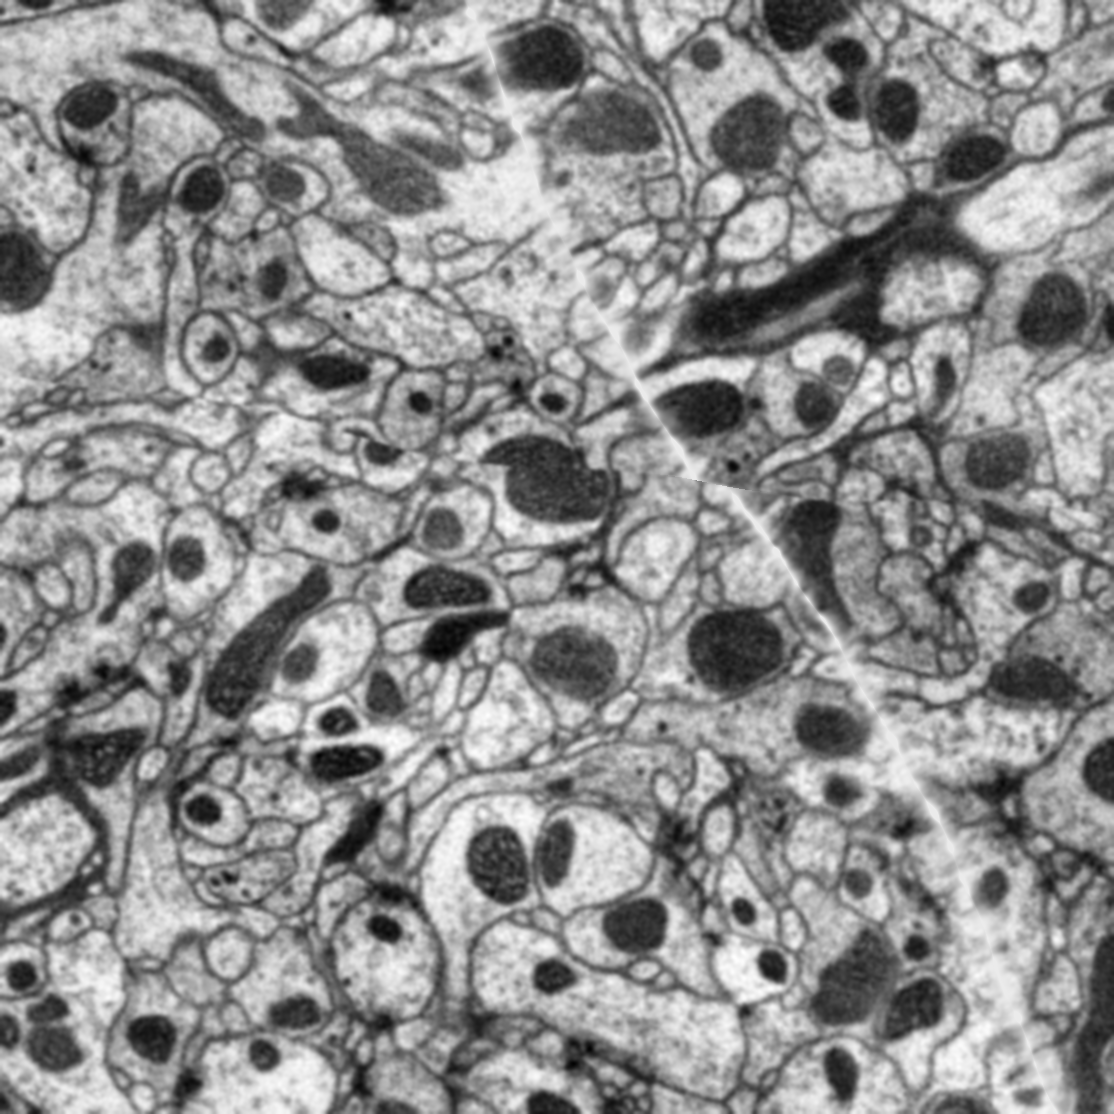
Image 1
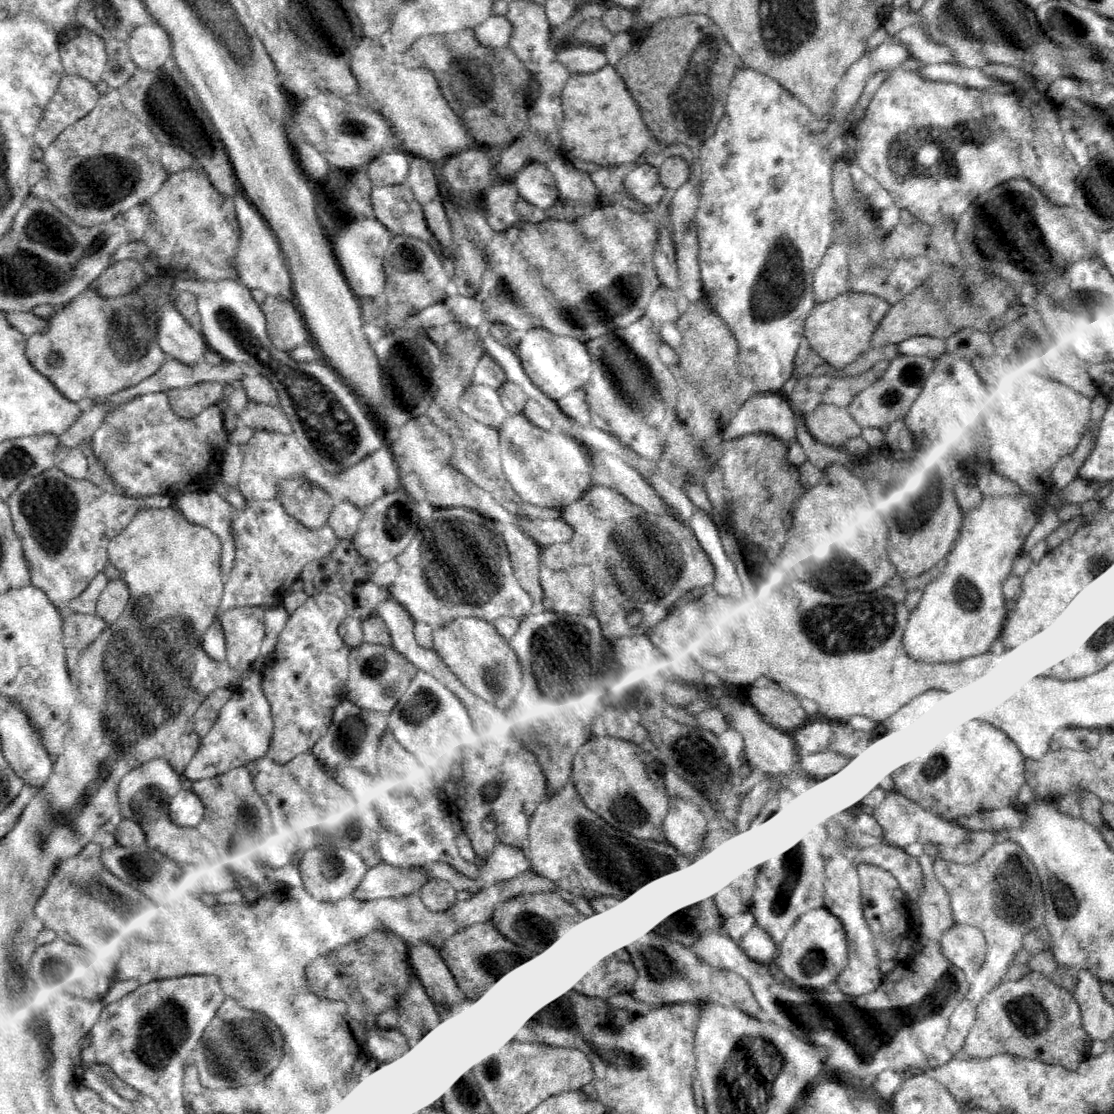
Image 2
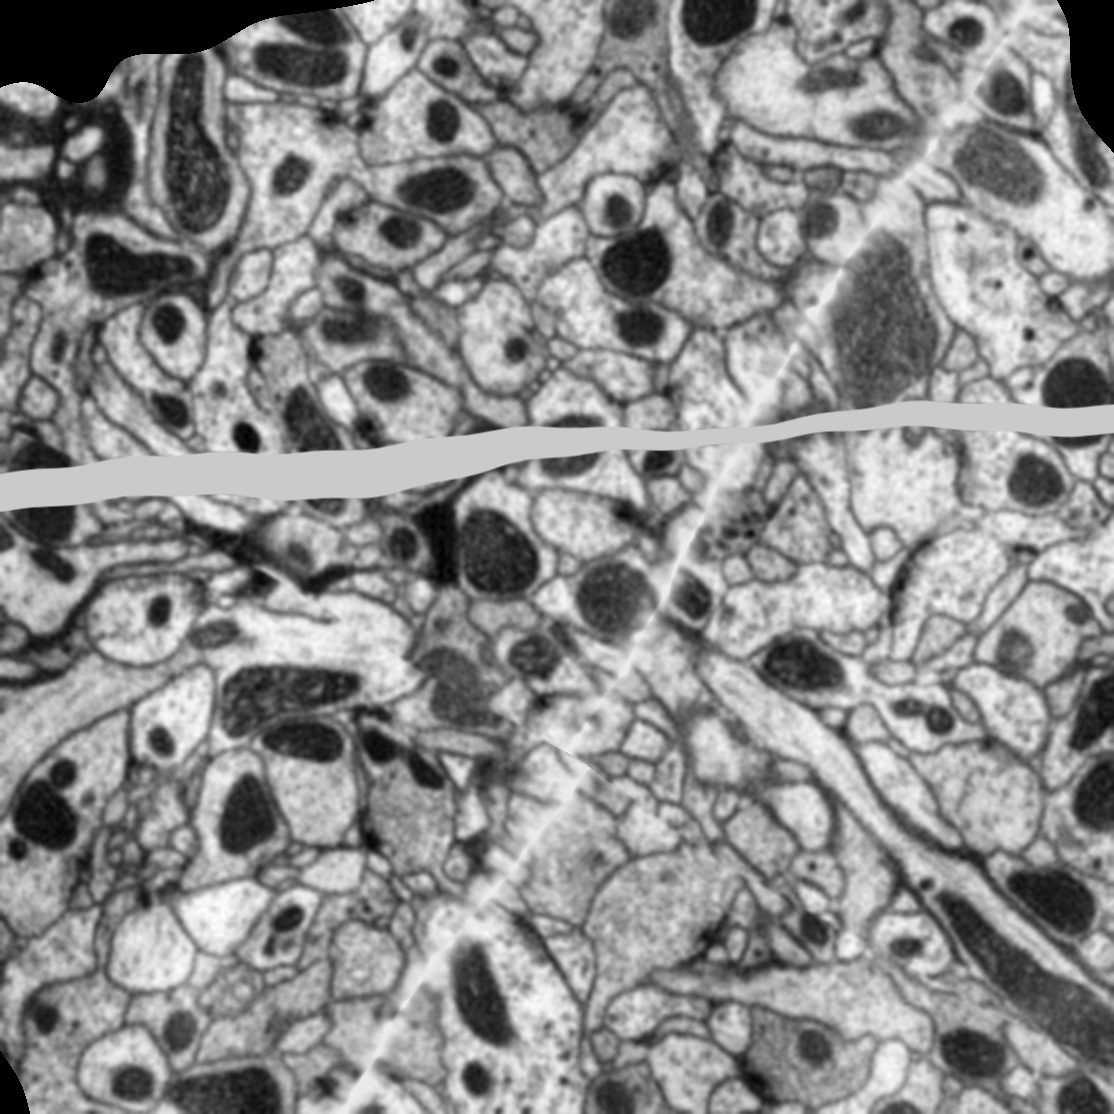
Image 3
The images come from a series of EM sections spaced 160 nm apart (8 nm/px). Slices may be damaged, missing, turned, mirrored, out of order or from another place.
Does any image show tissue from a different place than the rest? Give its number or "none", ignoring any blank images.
none

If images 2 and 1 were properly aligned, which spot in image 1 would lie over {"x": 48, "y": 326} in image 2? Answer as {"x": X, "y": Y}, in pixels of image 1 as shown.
{"x": 736, "y": 50}

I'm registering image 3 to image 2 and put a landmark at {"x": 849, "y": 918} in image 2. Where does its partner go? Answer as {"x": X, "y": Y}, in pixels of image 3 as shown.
{"x": 163, "y": 383}

